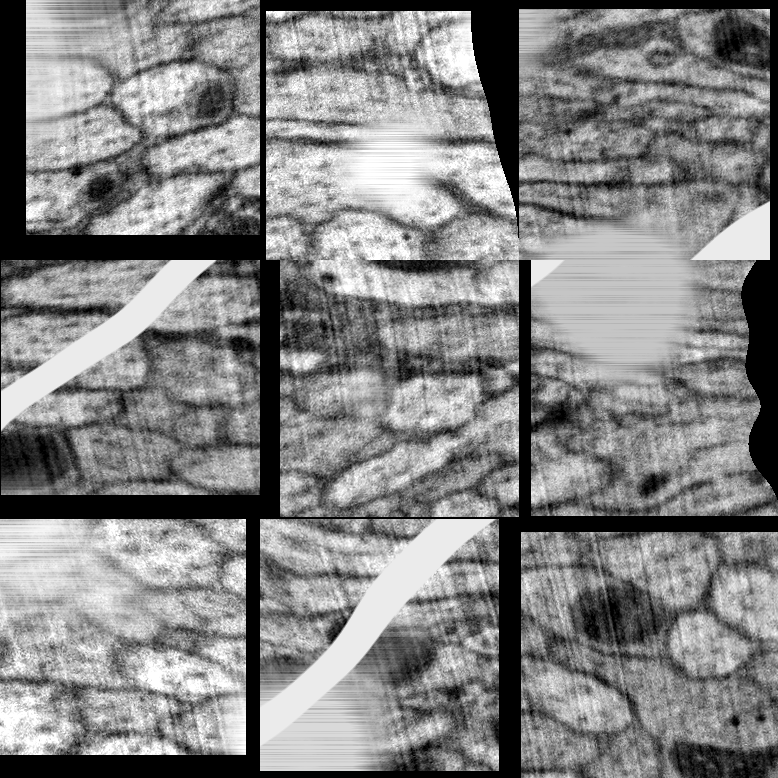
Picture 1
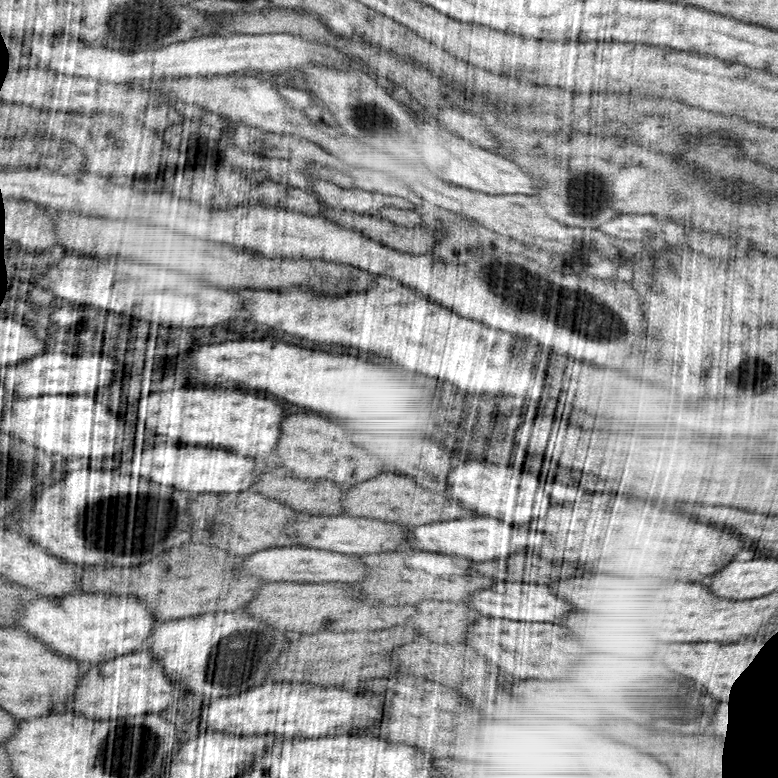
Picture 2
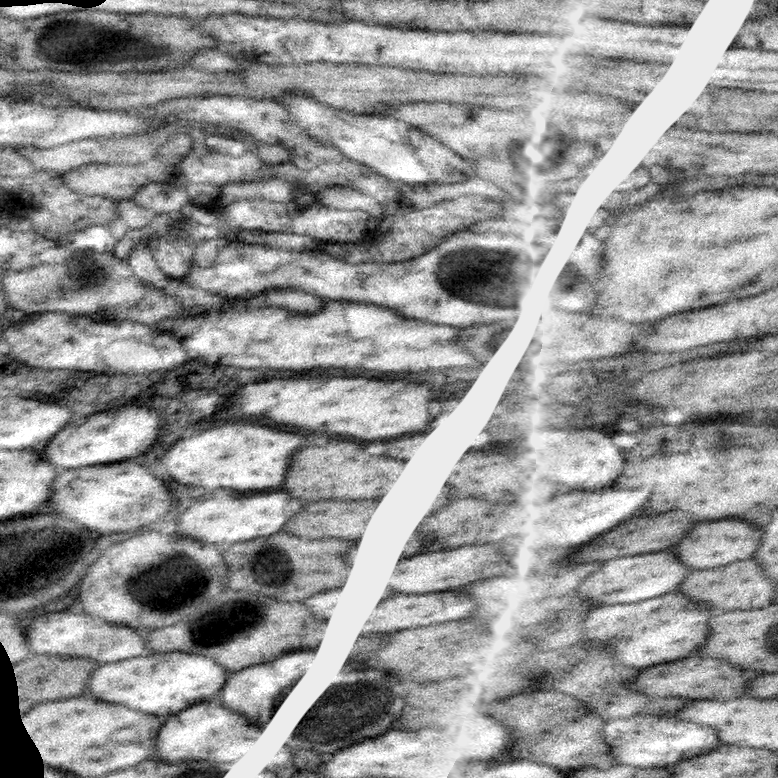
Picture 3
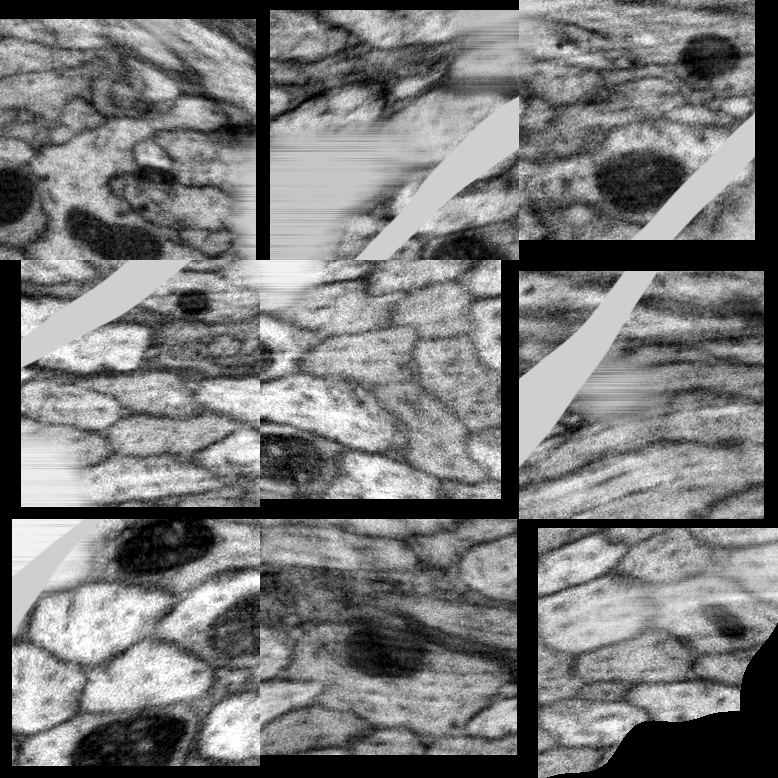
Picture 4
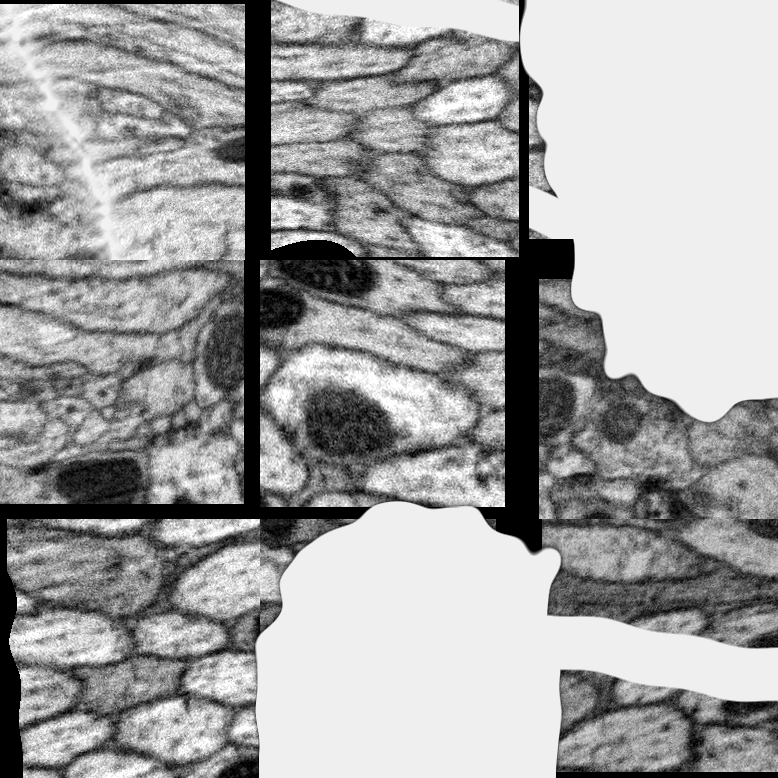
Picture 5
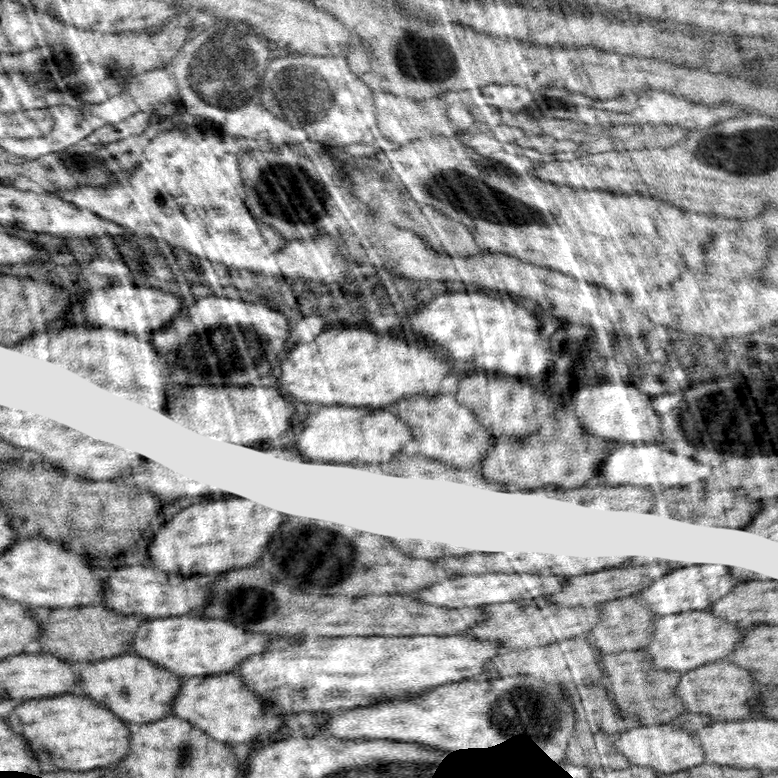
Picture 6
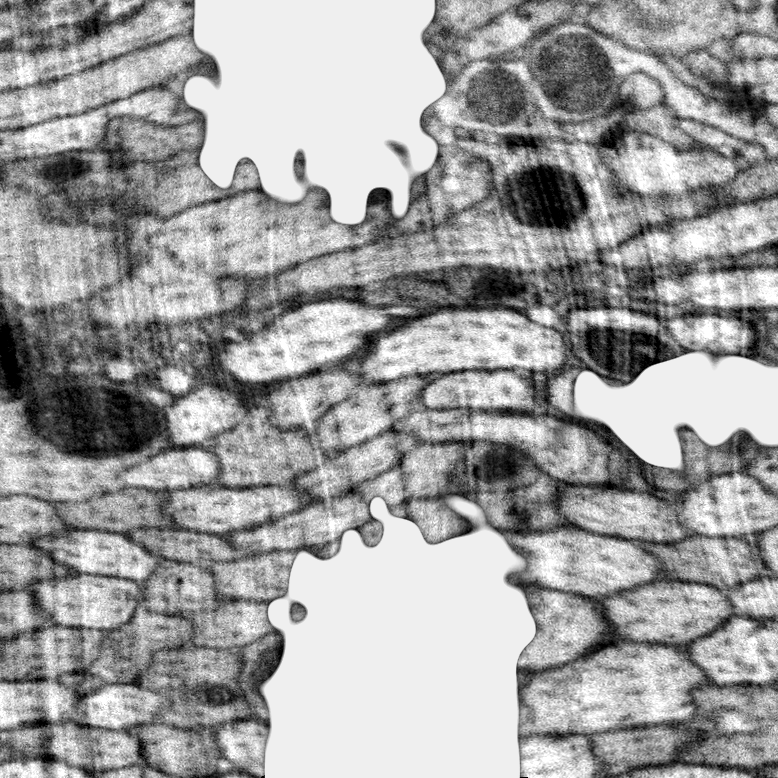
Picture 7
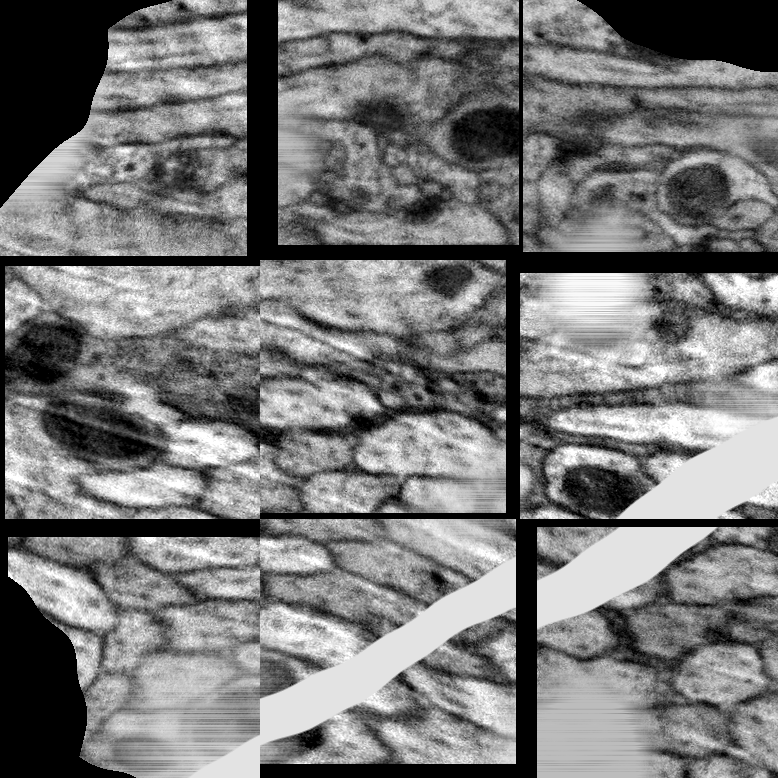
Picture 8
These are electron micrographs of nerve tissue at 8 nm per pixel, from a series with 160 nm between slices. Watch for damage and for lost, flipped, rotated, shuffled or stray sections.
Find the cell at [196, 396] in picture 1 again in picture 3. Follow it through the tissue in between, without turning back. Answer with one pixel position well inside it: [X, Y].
[319, 473]

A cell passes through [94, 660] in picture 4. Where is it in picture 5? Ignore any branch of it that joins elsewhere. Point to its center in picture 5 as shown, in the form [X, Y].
[235, 678]

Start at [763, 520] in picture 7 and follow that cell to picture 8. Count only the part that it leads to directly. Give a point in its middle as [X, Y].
[727, 672]

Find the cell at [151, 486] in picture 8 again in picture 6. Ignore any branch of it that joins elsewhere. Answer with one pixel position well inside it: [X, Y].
[629, 466]

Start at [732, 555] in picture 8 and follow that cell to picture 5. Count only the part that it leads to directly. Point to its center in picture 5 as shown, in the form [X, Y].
[652, 740]

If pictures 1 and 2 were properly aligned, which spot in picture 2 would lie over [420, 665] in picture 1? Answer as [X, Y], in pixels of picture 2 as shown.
[546, 238]

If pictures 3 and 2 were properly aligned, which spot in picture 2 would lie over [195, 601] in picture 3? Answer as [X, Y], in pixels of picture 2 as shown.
[169, 543]

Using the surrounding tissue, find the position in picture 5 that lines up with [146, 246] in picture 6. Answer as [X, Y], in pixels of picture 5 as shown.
[701, 570]

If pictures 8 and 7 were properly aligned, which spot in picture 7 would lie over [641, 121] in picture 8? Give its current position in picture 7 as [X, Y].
[506, 5]

